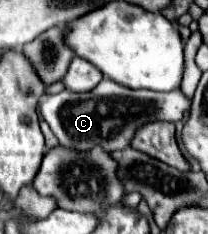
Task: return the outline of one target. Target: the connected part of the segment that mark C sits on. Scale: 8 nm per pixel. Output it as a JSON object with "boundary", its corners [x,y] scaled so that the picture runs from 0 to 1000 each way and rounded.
{"boundary":[[[495,338],[457,380],[418,397],[341,397],[293,389],[264,406],[216,406],[197,432],[197,500],[226,517],[264,585],[303,628],[341,628],[370,645],[438,637],[486,620],[514,645],[591,637],[620,620],[639,568],[716,526],[716,517],[861,517],[909,474],[909,432],[880,397],[813,389],[716,389],[716,380],[611,380],[534,338]]]}

